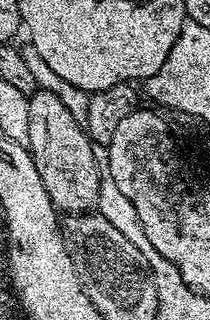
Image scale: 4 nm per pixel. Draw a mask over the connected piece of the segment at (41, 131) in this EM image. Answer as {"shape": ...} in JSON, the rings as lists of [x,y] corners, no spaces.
{"shape":[[[37,88],[28,98],[28,127],[26,148],[32,154],[32,162],[57,210],[68,215],[95,210],[99,203],[100,173],[94,159],[93,140],[85,126],[75,121],[58,95]]]}

